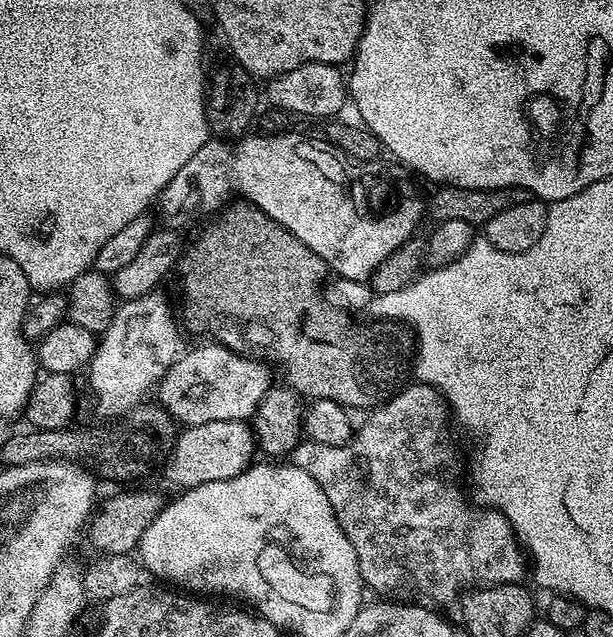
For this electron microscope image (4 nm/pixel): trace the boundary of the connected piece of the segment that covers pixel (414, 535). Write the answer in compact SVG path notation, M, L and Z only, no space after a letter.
M414 383L408 389L400 388L382 407L376 407L366 414L363 426L358 426L357 432L352 436L350 441L343 445L326 445L303 439L299 445L289 454L290 464L301 467L305 475L313 475L317 479L317 487L325 491L325 499L333 507L337 515L337 523L341 523L341 531L353 543L353 551L357 551L357 563L363 576L364 586L368 590L376 589L378 596L383 599L390 599L409 605L420 605L426 609L438 610L439 605L447 605L455 597L458 589L463 589L466 585L470 587L486 587L488 585L514 585L524 580L523 576L528 576L529 565L525 560L524 550L521 543L516 538L514 530L507 522L506 516L498 511L483 511L487 513L471 513L471 509L463 501L455 501L455 493L451 490L452 482L446 473L443 473L444 453L450 448L450 440L441 432L446 429L446 421L449 421L447 409L443 400L443 394L434 384L431 383Z

